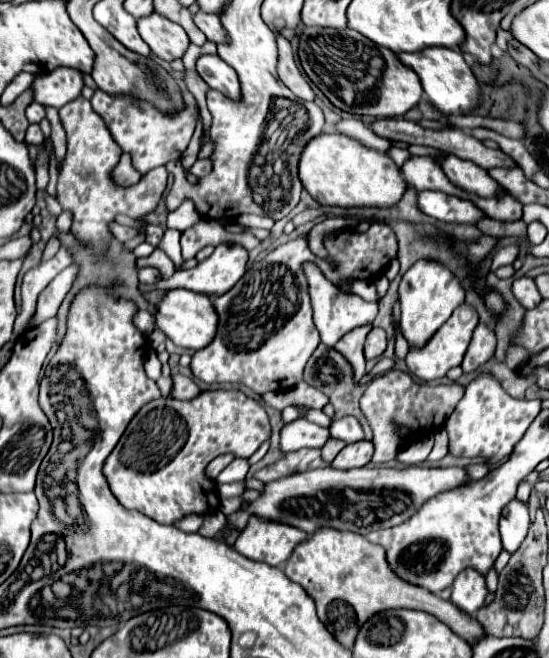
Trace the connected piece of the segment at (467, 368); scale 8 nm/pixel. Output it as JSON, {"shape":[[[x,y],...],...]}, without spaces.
{"shape":[[[479,324],[473,332],[469,350],[467,350],[465,360],[461,364],[463,372],[465,374],[475,372],[479,366],[483,366],[487,360],[491,360],[495,354],[495,344],[497,344],[497,340],[495,340],[493,330],[487,324]]]}

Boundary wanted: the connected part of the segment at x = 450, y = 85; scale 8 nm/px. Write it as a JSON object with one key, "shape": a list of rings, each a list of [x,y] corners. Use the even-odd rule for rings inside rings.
{"shape":[[[431,46],[421,52],[413,54],[395,54],[399,60],[403,60],[413,72],[417,72],[423,92],[429,96],[429,100],[445,114],[459,114],[459,112],[469,112],[479,108],[479,84],[463,60],[463,56],[453,50],[453,48],[443,48],[443,46]]]}

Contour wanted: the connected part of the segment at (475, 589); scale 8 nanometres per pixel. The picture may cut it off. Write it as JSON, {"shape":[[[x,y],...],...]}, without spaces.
{"shape":[[[463,570],[451,586],[451,602],[467,616],[473,616],[483,606],[487,594],[485,578],[475,570]]]}

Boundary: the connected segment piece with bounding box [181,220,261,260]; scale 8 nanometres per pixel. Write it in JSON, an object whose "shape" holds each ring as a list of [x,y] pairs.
{"shape":[[[199,220],[195,226],[181,232],[181,252],[185,260],[195,258],[195,254],[207,244],[216,247],[225,242],[251,250],[261,241],[248,233],[227,232],[217,220]]]}

